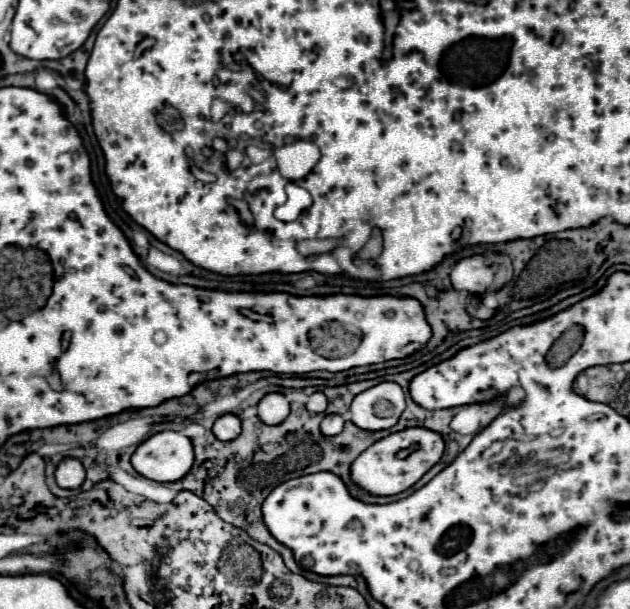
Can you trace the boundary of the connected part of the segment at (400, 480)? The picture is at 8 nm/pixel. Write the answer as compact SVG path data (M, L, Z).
M406 428L400 432L394 432L378 442L374 442L368 450L364 450L354 462L352 462L352 480L368 490L370 494L378 496L392 496L408 490L414 486L444 454L444 440L434 430L424 428Z

